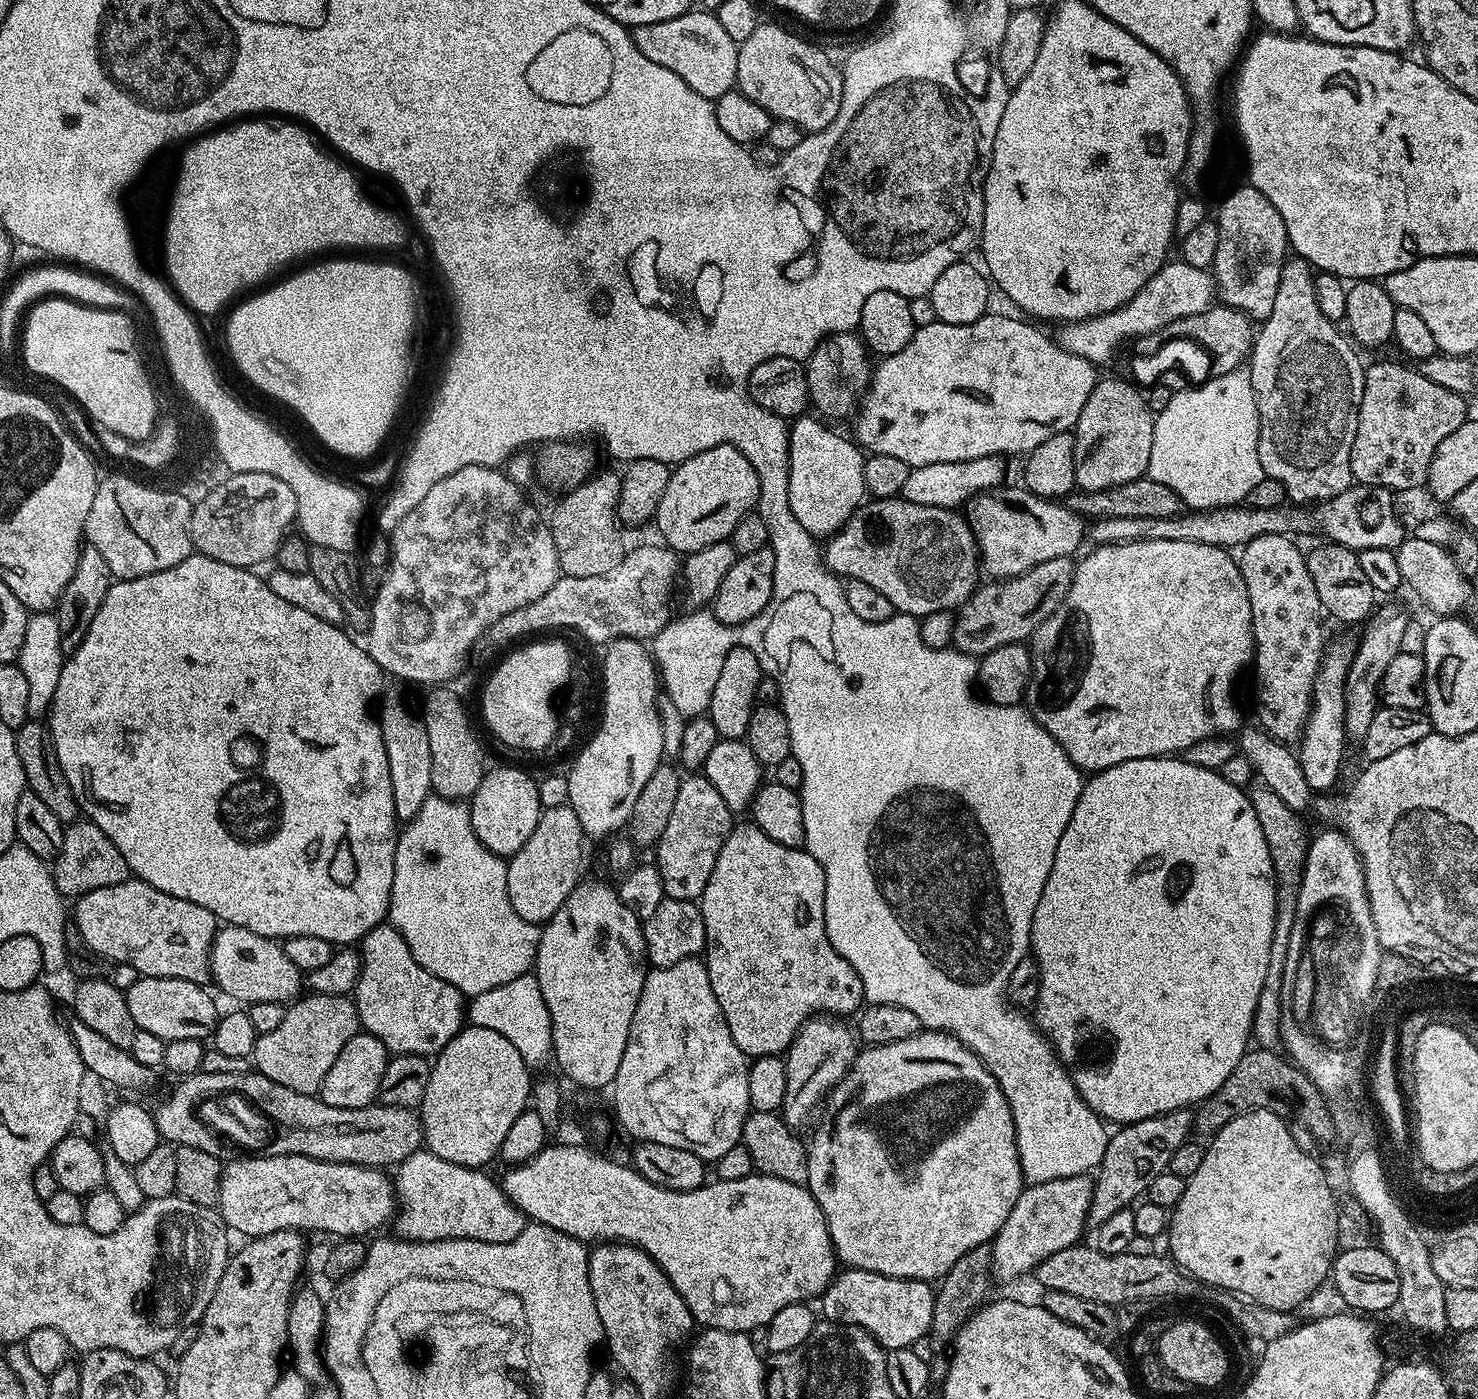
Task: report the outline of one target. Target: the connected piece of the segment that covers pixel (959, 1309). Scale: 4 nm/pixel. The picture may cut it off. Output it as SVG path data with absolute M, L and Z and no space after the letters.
M988 1244L975 1247L962 1256L939 1283L934 1306L936 1325L927 1334L918 1338L912 1344L914 1354L922 1361L928 1362L928 1352L936 1344L944 1344L947 1348L955 1341L956 1333L961 1326L973 1315L977 1308L981 1307L987 1299L986 1294L992 1283L992 1249Z

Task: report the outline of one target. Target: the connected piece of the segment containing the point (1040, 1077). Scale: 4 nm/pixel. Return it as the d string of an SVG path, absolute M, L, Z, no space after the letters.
M791 526L784 532L784 536L773 535L770 540L770 547L774 554L774 590L770 602L762 609L761 612L754 618L750 618L747 622L739 627L724 624L720 619L710 610L692 610L689 611L689 616L680 616L677 618L669 619L668 624L657 636L653 636L650 641L650 651L656 661L659 679L662 681L662 688L666 695L674 702L678 712L683 714L685 718L693 716L705 715L708 711L710 698L714 692L714 685L718 682L718 677L722 672L722 662L724 655L728 653L730 646L736 646L741 643L740 632L744 635L742 640L743 647L749 648L754 654L754 658L758 658L760 663L761 673L767 674L771 679L775 680L776 685L780 688L780 698L778 701L779 707L784 709L786 714L786 722L790 726L790 742L792 743L792 755L798 758L798 762L802 766L802 786L799 788L800 801L802 802L802 822L804 823L804 842L803 847L810 853L811 856L820 863L822 870L826 874L826 930L830 942L834 946L834 950L838 950L838 954L842 954L842 958L846 958L846 962L850 962L850 966L854 966L854 970L858 974L858 978L862 978L862 986L864 987L864 998L868 1004L889 1004L890 1006L903 1006L905 1010L910 1010L914 1014L918 1014L918 1022L925 1029L933 1032L948 1032L967 1046L967 1048L974 1053L979 1060L990 1070L990 1074L994 1074L994 1078L998 1082L998 1086L1002 1090L1002 1094L1006 1098L1008 1108L1012 1112L1012 1130L1016 1138L1016 1158L1020 1162L1020 1171L1023 1172L1025 1181L1028 1184L1041 1184L1042 1182L1050 1182L1054 1178L1070 1178L1071 1176L1082 1176L1091 1173L1093 1170L1099 1169L1104 1151L1108 1145L1108 1137L1110 1135L1109 1129L1106 1127L1105 1121L1096 1115L1096 1111L1089 1106L1086 1101L1080 1097L1080 1091L1076 1089L1073 1077L1068 1077L1068 1072L1063 1068L1061 1057L1058 1055L1055 1047L1049 1043L1048 1037L1036 1027L1035 1023L1024 1012L1019 1012L1016 1008L1011 1008L1007 1004L1009 1001L1006 999L1009 984L1013 983L1016 972L1016 967L1024 960L1024 955L1027 957L1030 952L1030 945L1032 943L1032 923L1034 922L1034 910L1038 910L1038 898L1042 898L1042 890L1046 886L1046 878L1050 878L1050 866L1054 866L1054 854L1058 851L1058 841L1062 838L1062 830L1066 830L1066 822L1070 822L1070 814L1074 814L1074 806L1078 806L1078 798L1082 794L1086 780L1082 775L1081 769L1077 768L1074 762L1070 762L1070 758L1066 754L1066 750L1061 746L1055 738L1047 732L1042 725L1035 718L1032 717L1031 712L1027 707L1020 704L989 704L987 700L978 695L977 689L974 685L978 680L978 660L975 656L970 656L966 652L957 650L955 647L949 646L947 648L931 648L928 643L922 638L920 633L920 626L917 617L907 614L897 614L891 616L886 622L862 622L862 618L858 618L858 614L854 614L854 610L850 610L850 606L844 597L844 584L841 577L836 573L831 572L825 568L822 563L822 552L818 547L817 537L812 536L806 530L802 530L799 526Z

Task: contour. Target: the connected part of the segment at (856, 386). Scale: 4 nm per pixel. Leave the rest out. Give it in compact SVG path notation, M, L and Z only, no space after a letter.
M855 331L826 336L813 350L806 361L808 398L811 407L816 407L815 411L821 417L829 421L840 420L843 416L851 417L857 411L867 393L874 371L873 365L868 365L868 359L870 353L863 339Z

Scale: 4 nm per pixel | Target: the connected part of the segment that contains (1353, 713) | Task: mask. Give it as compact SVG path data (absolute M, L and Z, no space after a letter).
M1382 608L1367 623L1368 629L1365 630L1364 637L1359 637L1356 653L1353 654L1345 680L1344 731L1351 739L1353 736L1356 742L1363 741L1376 709L1381 707L1380 683L1382 678L1388 675L1390 662L1394 662L1394 658L1402 651L1402 634L1406 634L1410 619L1409 613L1404 613L1400 608Z

